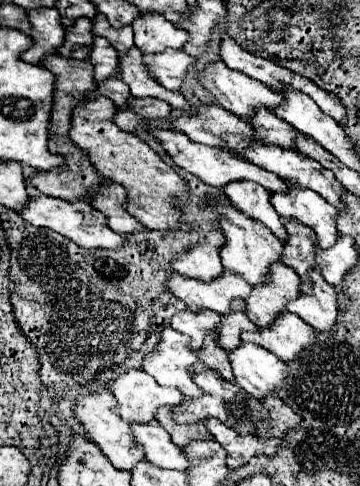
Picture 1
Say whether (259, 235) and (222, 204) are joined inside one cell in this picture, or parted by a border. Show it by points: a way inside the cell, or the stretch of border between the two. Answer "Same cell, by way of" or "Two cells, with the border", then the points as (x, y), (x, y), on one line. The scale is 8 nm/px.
Same cell, by way of (250, 229)

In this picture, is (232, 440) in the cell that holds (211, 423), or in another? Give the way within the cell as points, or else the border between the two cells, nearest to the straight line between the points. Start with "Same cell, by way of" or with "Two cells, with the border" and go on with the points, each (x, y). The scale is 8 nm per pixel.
Same cell, by way of (220, 430)

